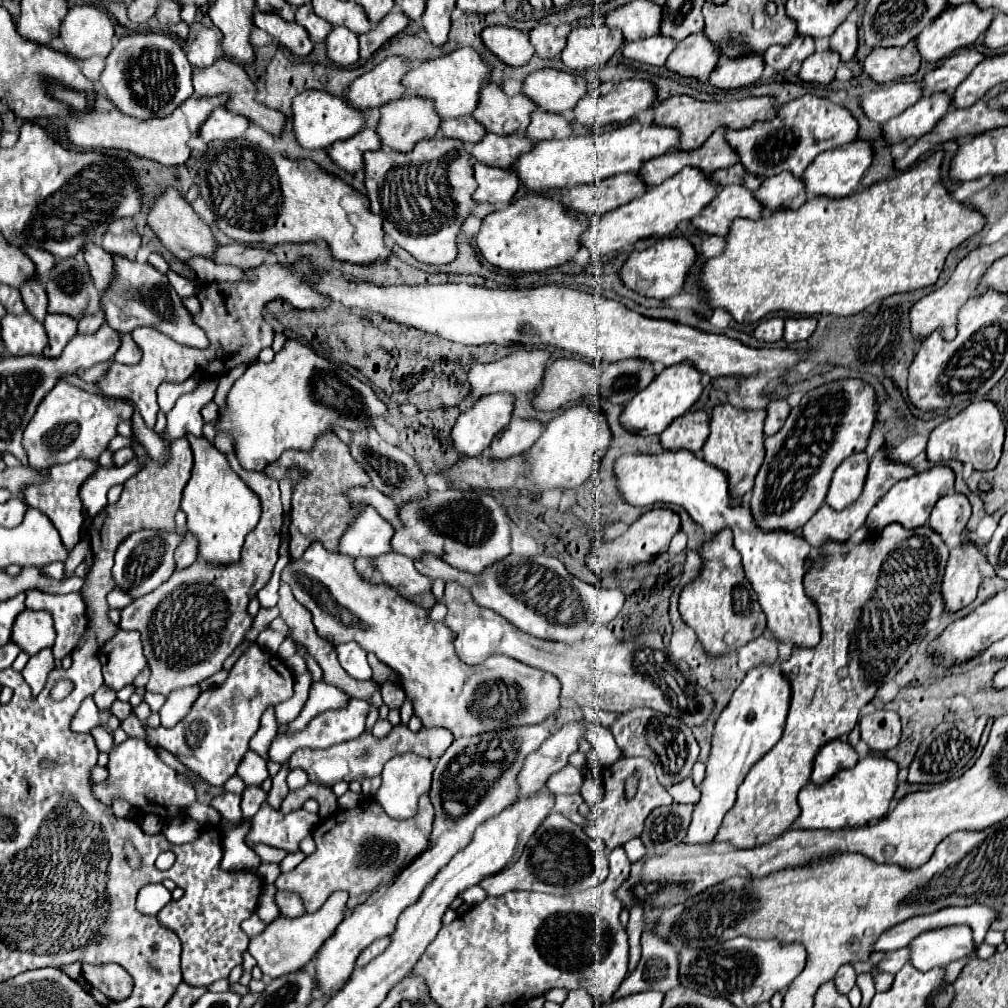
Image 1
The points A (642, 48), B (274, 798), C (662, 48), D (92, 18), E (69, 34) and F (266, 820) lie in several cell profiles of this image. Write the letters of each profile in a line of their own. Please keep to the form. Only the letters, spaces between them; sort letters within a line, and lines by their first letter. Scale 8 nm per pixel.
A C
B
D E
F

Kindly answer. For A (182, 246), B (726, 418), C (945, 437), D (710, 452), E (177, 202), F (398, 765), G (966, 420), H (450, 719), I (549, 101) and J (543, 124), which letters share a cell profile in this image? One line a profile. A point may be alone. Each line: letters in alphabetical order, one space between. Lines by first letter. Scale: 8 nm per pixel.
A E
B D
C G
F
H
I
J

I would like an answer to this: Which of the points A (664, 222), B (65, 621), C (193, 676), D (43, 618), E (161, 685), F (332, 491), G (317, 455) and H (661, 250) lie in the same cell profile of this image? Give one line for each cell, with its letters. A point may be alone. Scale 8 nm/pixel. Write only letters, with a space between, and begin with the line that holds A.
A
B
C E
D
F G
H

